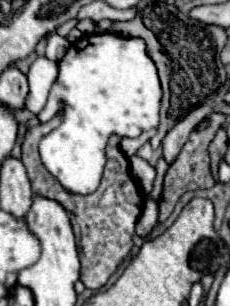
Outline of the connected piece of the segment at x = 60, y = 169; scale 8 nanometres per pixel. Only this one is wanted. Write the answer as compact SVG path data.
M90 34L82 36L74 44L70 44L66 56L58 62L58 80L54 82L48 102L44 110L38 114L40 122L48 122L60 108L60 102L64 102L66 112L62 124L44 136L40 140L40 158L46 166L46 170L68 190L74 194L92 194L98 186L94 186L94 180L98 182L102 176L102 162L104 162L104 148L108 144L110 136L120 138L136 138L142 132L156 128L160 122L160 80L154 62L146 54L146 44L140 38L124 38L116 34Z

